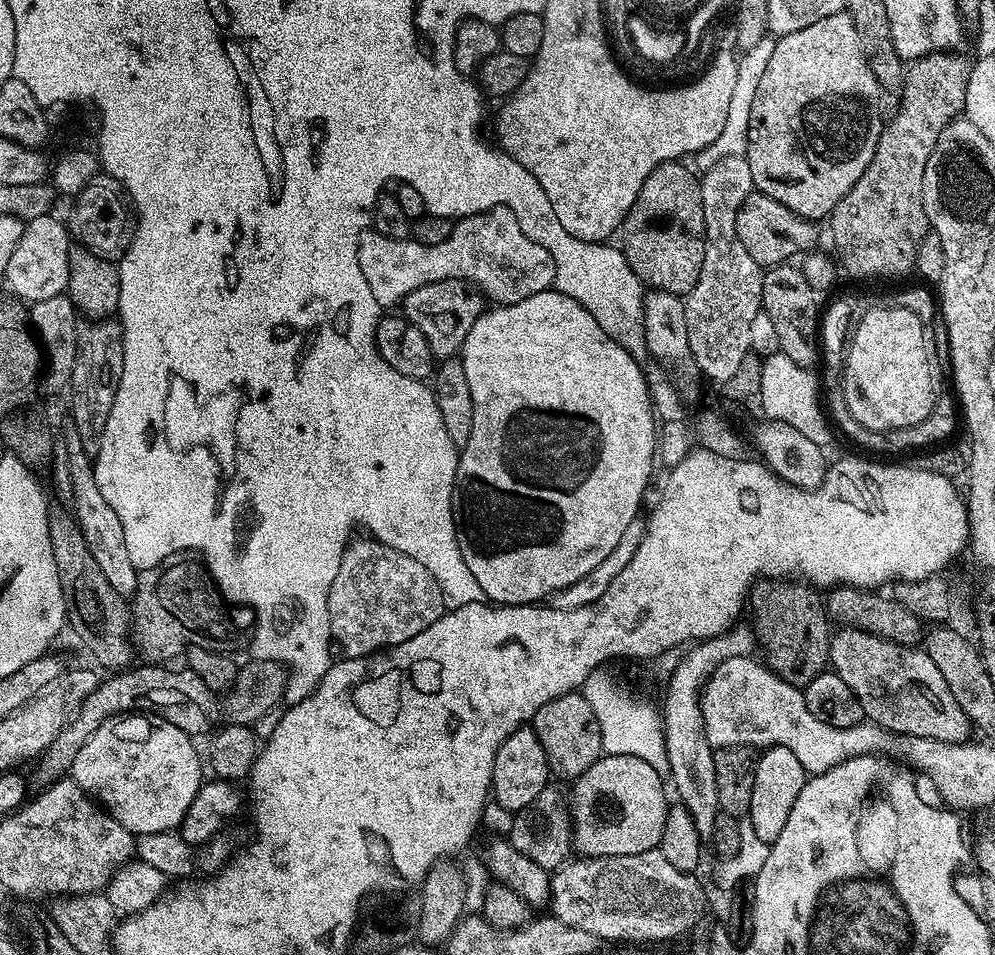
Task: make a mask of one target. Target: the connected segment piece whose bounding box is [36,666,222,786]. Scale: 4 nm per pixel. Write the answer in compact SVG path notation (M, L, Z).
M144 666L148 668L129 667L127 670L116 670L105 675L100 685L76 709L68 725L50 742L50 746L39 757L40 765L36 768L36 780L40 786L47 786L71 773L74 758L78 758L78 750L87 742L88 737L102 726L102 722L111 720L113 716L125 714L151 714L161 720L178 726L186 735L199 738L213 731L222 720L222 704L217 693L212 691L198 674L194 674L187 666Z

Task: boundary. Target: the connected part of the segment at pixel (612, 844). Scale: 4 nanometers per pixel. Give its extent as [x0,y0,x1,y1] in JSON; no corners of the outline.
[570,755,670,857]

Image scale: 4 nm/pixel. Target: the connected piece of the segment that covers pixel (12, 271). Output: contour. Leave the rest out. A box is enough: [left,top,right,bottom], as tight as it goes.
[3,215,70,305]

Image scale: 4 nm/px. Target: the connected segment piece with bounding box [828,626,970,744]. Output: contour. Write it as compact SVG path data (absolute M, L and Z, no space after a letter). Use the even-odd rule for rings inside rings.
M844 626L839 630L841 632L831 637L828 646L831 671L836 672L838 678L842 678L846 686L850 686L850 690L854 690L858 702L862 702L865 717L871 723L900 736L930 738L947 744L963 744L969 739L969 720L962 712L961 706L958 706L957 699L950 694L950 689L946 686L941 671L931 661L923 647L883 640L857 628Z

